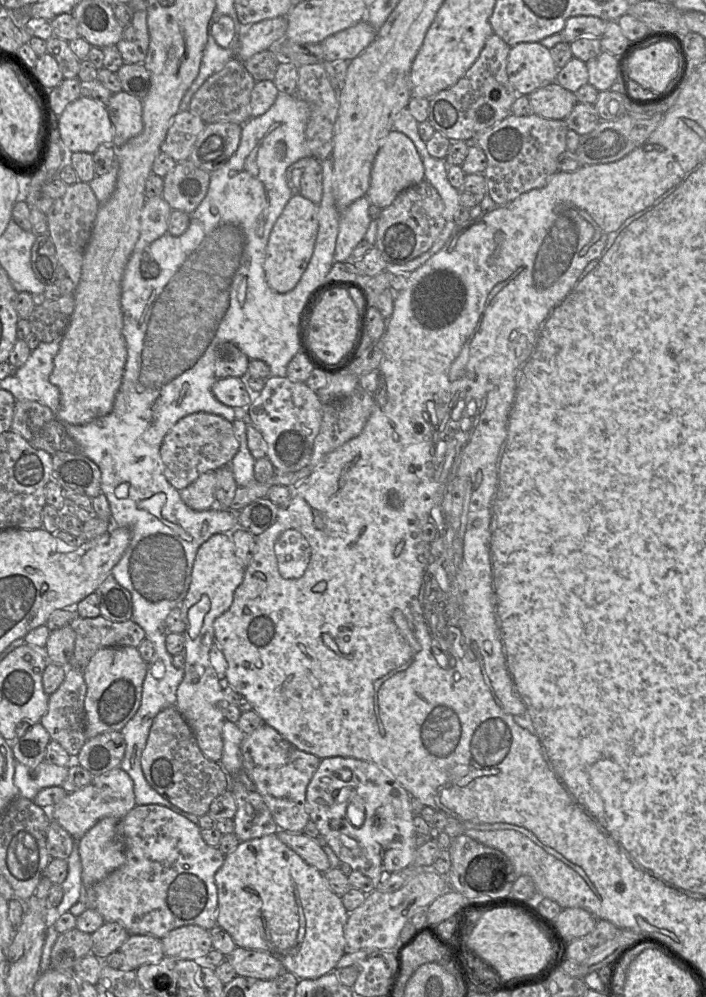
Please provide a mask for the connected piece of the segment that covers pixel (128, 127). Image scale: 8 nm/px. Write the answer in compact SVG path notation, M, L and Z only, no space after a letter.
M124 91L112 95L107 110L114 126L113 146L121 147L144 128L142 100Z

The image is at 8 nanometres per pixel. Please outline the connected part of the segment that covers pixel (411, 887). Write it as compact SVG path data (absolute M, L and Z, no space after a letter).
M426 869L400 889L393 892L374 890L366 895L362 905L349 912L344 928L345 952L359 950L393 950L398 945L400 932L414 914L448 890L445 876Z

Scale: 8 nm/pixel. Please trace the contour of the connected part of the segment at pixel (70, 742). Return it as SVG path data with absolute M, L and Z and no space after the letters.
M67 668L64 681L49 695L47 711L39 721L49 733L51 740L58 742L73 758L87 741L85 736L87 718L84 708L86 691L82 669Z

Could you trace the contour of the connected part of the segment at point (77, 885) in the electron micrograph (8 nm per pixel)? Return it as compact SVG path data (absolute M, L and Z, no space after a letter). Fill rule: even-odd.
M78 843L74 845L71 854L66 860L68 863L68 874L61 884L64 895L58 907L49 910L50 921L66 913L75 903L81 901L83 897L82 866L78 853Z

